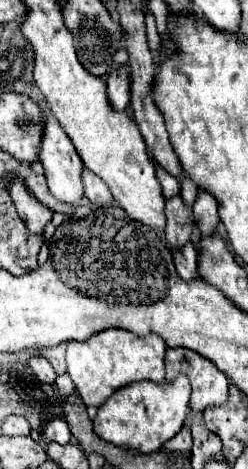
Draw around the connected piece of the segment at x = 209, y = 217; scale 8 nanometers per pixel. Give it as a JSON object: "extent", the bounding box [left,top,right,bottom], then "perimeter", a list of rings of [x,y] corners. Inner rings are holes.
{"extent":[194,191,220,237],"perimeter":[[[198,191],[198,199],[194,203],[194,221],[198,221],[202,237],[212,237],[214,231],[218,229],[220,225],[218,203],[210,193]]]}

